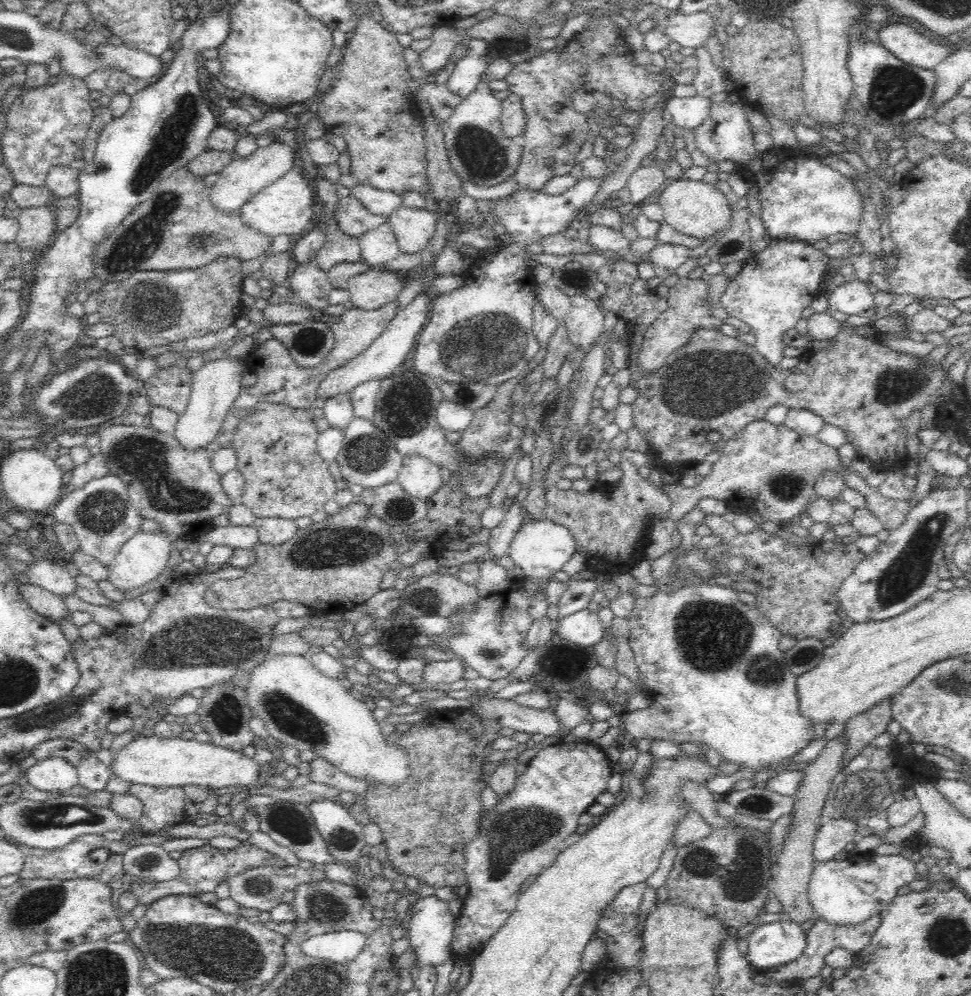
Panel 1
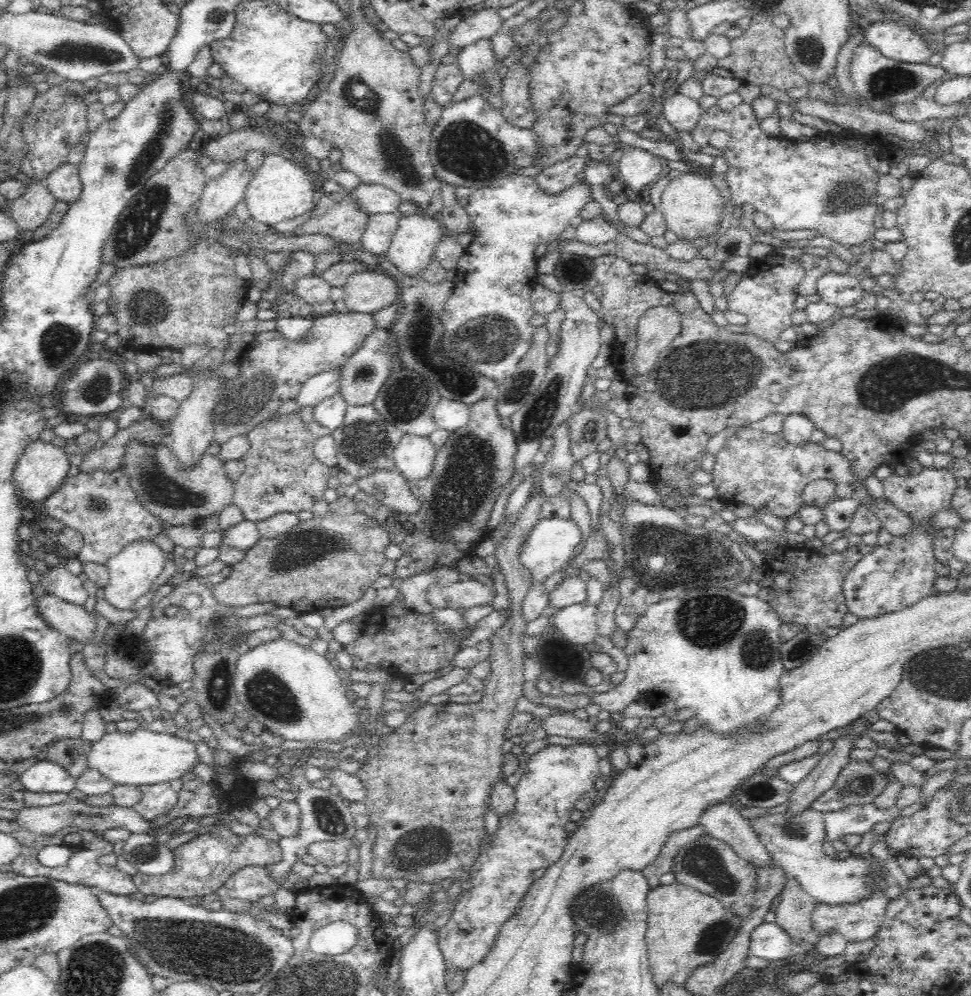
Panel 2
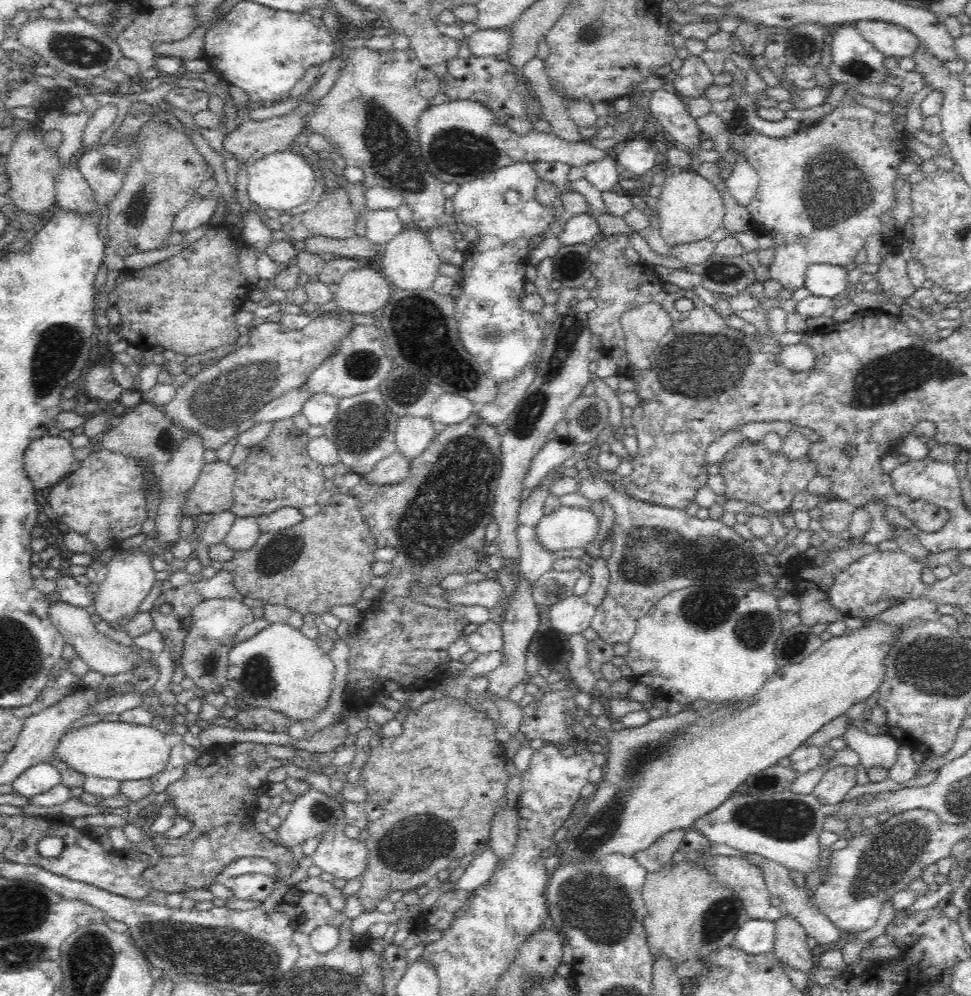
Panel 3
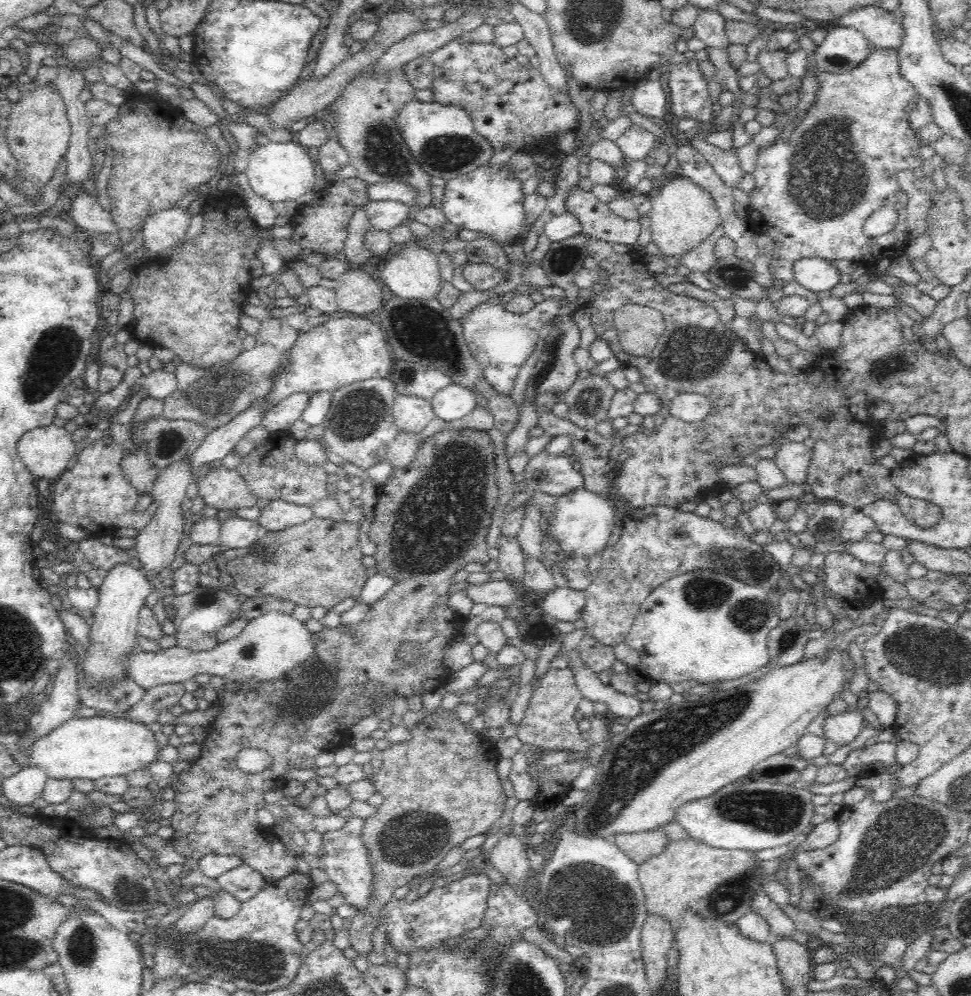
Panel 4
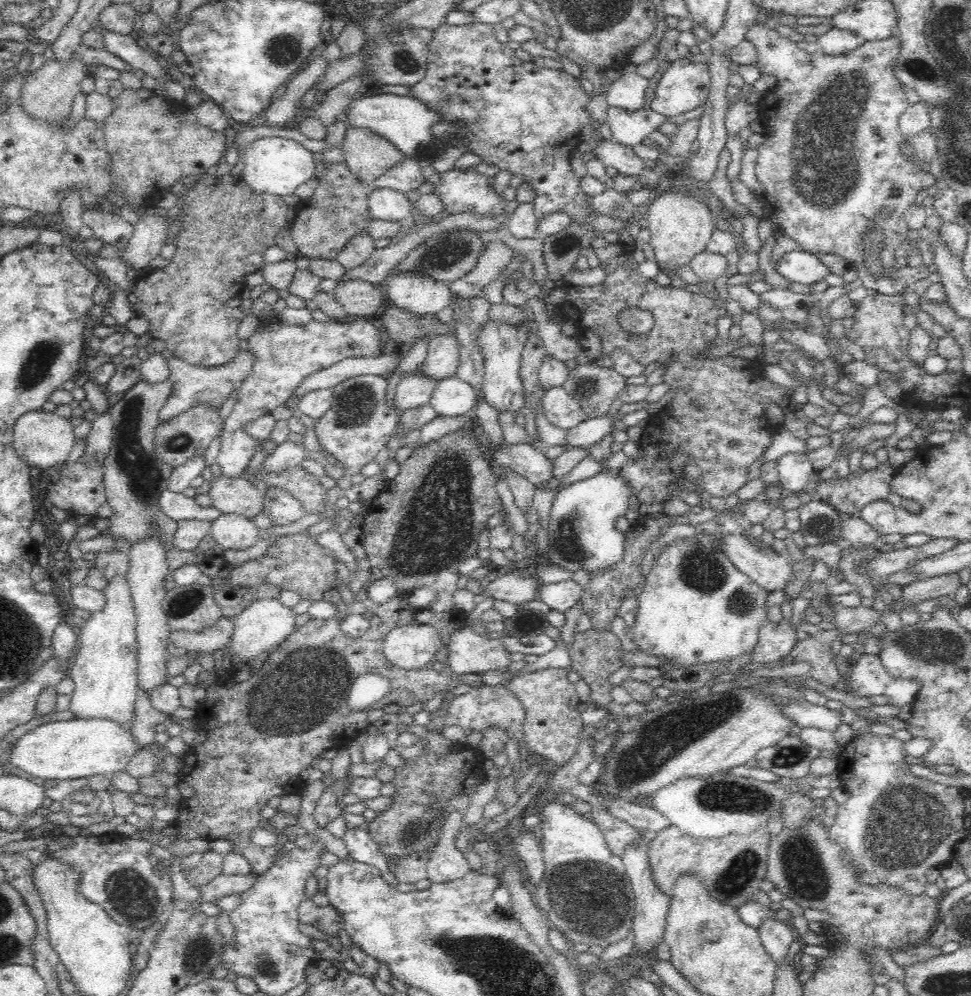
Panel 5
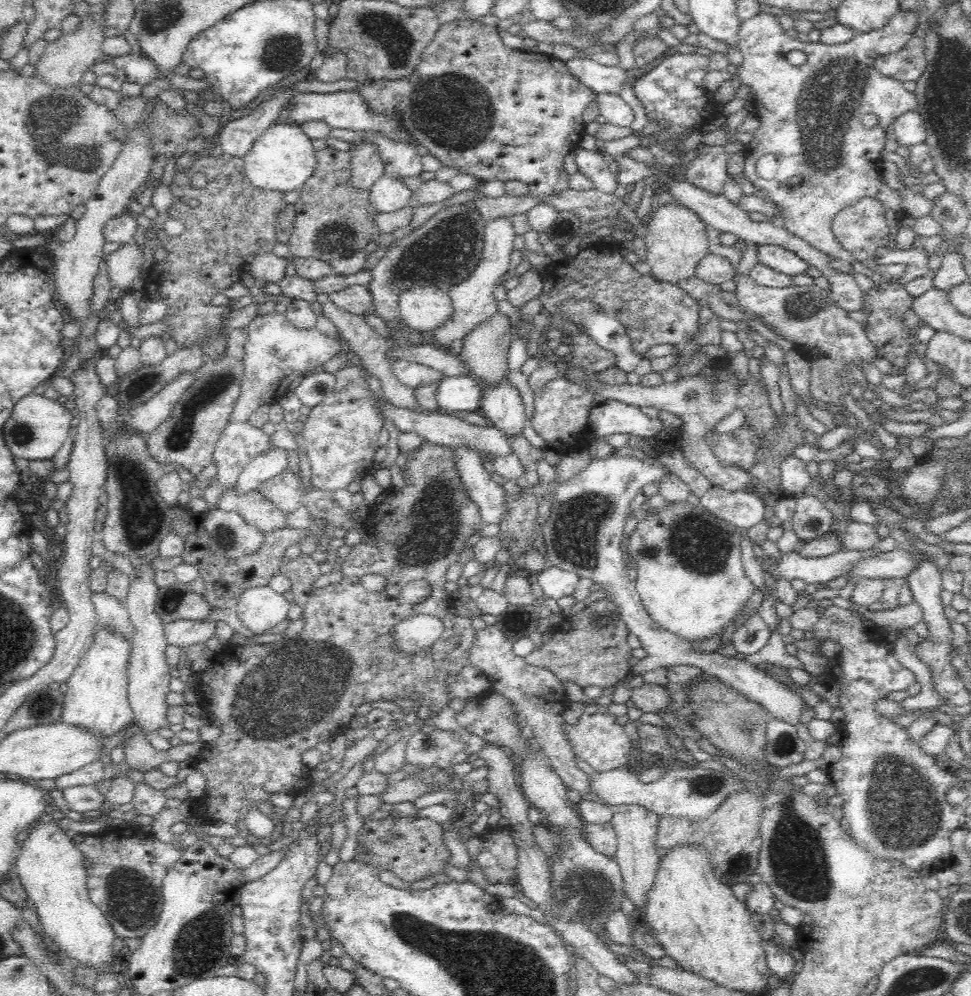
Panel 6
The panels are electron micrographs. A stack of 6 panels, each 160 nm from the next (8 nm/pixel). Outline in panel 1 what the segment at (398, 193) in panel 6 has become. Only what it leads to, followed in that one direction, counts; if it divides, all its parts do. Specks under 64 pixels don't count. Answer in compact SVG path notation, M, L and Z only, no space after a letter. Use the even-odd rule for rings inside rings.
M390 224L365 232L359 236L361 244L360 260L369 268L383 268L402 253L397 238L392 232Z

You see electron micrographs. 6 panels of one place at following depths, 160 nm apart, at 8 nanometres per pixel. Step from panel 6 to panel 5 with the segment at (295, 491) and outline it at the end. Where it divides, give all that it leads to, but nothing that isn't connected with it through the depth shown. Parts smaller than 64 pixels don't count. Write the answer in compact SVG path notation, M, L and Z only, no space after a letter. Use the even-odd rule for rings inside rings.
M284 489L265 491L262 512L274 526L286 526L298 522L300 518L309 514L302 503L286 494Z

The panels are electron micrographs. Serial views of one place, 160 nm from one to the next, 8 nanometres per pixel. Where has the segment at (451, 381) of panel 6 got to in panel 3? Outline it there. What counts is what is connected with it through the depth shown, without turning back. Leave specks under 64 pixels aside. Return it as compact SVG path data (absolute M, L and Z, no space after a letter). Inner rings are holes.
M443 392L431 408L429 418L447 427L465 421L473 410L473 404L466 397Z

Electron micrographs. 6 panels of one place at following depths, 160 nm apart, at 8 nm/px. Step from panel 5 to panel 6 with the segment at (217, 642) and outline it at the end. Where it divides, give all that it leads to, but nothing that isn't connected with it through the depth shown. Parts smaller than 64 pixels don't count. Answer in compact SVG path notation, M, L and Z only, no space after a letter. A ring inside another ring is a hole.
M176 620L164 623L168 644L186 649L193 644L205 643L216 637L217 622Z

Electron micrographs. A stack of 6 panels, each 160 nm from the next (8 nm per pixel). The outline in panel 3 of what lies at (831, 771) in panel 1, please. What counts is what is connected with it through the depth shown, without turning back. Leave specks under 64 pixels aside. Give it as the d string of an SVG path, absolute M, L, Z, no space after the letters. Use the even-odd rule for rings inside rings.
M782 912L775 923L774 957L788 966L810 974L812 952L806 945L807 932L791 914Z

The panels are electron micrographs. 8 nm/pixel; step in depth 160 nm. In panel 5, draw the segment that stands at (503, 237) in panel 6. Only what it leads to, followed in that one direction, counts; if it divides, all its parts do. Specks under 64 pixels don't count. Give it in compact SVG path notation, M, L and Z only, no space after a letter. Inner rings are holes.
M494 241L481 252L477 265L468 273L448 282L451 294L457 296L483 296L482 288L495 280L498 272L512 260L512 249L504 243ZM455 333L438 335L429 342L428 356L425 361L412 370L416 375L430 379L436 384L456 376L459 366L459 348Z

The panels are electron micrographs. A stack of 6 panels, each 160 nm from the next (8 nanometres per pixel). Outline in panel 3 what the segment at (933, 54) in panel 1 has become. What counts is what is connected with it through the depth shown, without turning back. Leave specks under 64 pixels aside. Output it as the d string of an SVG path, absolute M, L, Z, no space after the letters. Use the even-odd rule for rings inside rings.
M861 20L853 24L876 50L897 59L912 56L920 47L914 33L886 21Z

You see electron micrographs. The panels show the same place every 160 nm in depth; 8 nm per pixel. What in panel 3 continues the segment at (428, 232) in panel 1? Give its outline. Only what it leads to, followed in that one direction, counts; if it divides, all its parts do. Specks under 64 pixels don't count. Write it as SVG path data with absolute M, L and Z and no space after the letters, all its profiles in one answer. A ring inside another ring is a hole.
M412 225L404 226L388 244L385 244L382 251L381 269L384 270L384 276L396 288L402 290L431 288L441 264L439 254L434 250L434 244L428 238L427 232L422 232Z

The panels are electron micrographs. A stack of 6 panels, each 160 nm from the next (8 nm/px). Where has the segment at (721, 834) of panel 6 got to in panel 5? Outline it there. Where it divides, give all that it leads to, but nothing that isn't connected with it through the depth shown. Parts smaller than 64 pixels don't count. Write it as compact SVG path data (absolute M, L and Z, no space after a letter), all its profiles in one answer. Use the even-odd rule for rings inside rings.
M674 825L669 827L653 836L646 854L648 855L650 873L652 873L652 881L664 895L670 897L671 900L677 880L684 875L694 875L706 887L706 891L712 899L732 905L736 912L743 904L755 900L754 895L761 890L761 883L767 880L767 856L771 838L765 828L760 828L760 832L756 832L752 836L736 835L728 836L724 840L700 840L685 835Z

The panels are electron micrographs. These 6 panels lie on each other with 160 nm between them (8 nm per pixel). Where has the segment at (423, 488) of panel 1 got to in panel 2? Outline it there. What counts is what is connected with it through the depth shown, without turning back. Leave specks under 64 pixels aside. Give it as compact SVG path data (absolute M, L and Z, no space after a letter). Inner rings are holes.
M405 434L394 451L395 469L408 484L426 480L432 474L436 455L429 438Z

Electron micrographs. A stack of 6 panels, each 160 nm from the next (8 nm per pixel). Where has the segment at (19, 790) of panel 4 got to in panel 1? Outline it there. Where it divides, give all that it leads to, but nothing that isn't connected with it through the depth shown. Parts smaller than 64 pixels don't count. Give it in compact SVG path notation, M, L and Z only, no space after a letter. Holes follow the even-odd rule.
M59 756L38 761L26 771L26 778L34 788L57 794L64 794L79 784L77 765Z

